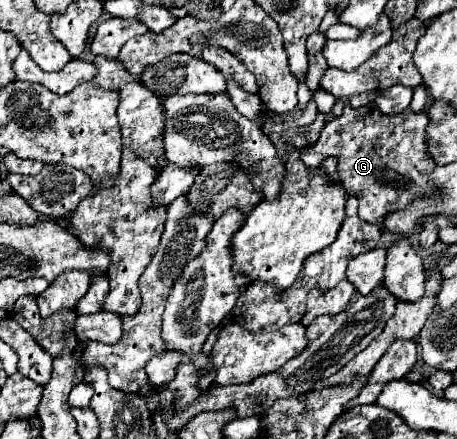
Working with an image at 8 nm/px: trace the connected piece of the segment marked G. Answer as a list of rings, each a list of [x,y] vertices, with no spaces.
[[[374,103],[360,109],[344,105],[342,115],[326,123],[320,139],[312,147],[304,147],[300,159],[306,167],[316,167],[326,155],[338,157],[344,189],[360,199],[358,215],[366,223],[384,229],[384,217],[392,213],[392,209],[406,209],[412,201],[432,193],[430,175],[436,161],[426,153],[426,127],[426,111],[414,113],[408,107],[402,113],[386,115]]]

